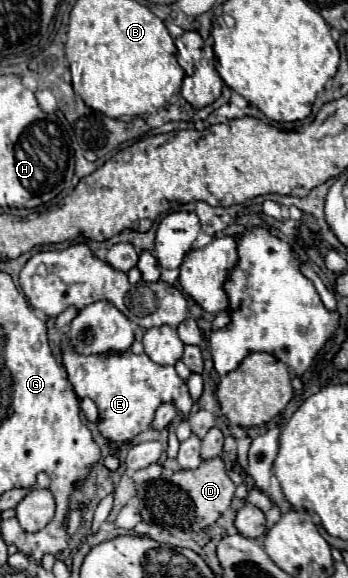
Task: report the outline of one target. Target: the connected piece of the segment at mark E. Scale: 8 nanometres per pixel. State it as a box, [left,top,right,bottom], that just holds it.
[63,352,193,442]

